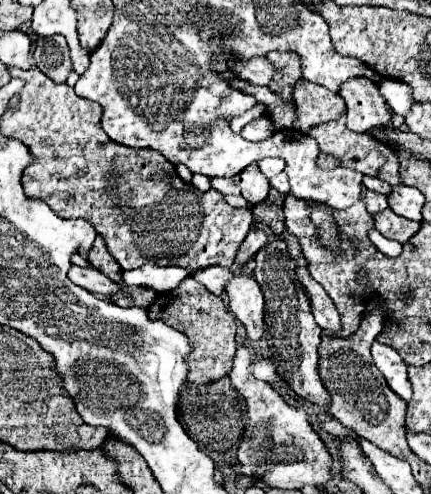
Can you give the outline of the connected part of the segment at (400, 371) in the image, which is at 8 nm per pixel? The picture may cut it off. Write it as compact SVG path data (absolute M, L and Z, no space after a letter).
M376 337L374 343L372 343L372 357L374 357L376 367L386 377L386 383L390 385L390 389L396 395L400 395L402 399L410 401L412 387L410 387L410 379L408 379L408 365L398 355L398 351L394 351L394 347L382 345L380 339Z

